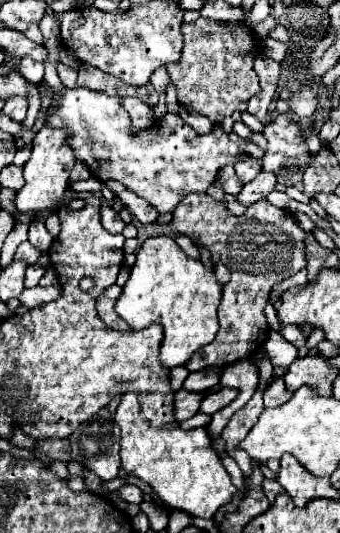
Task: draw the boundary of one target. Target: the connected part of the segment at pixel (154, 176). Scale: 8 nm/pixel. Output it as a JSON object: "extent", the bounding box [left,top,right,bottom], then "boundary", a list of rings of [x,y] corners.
{"extent":[47,87,249,213],"boundary":[[[81,87],[65,89],[63,95],[53,93],[51,97],[57,109],[53,113],[51,107],[47,109],[47,125],[69,127],[73,131],[69,143],[75,157],[85,163],[85,167],[97,175],[99,181],[123,183],[129,191],[135,191],[139,197],[147,199],[159,213],[173,211],[179,201],[193,191],[205,193],[225,165],[233,165],[243,155],[249,155],[239,145],[229,141],[229,135],[223,131],[221,123],[215,123],[211,133],[199,135],[177,113],[167,113],[155,121],[151,129],[143,129],[136,134],[119,97],[109,97]]]}

